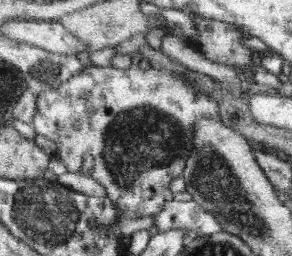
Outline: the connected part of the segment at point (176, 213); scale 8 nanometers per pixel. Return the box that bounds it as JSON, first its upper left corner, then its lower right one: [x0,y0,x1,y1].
[152,199,223,235]

